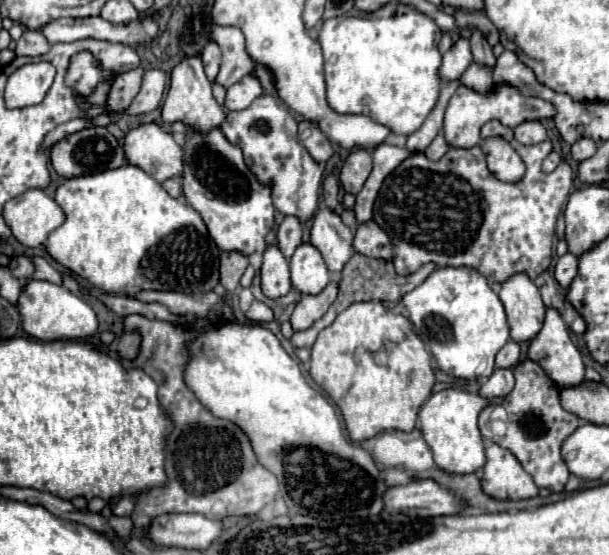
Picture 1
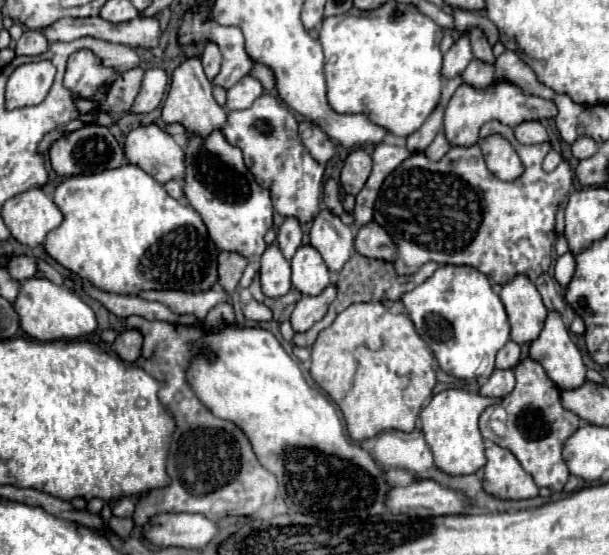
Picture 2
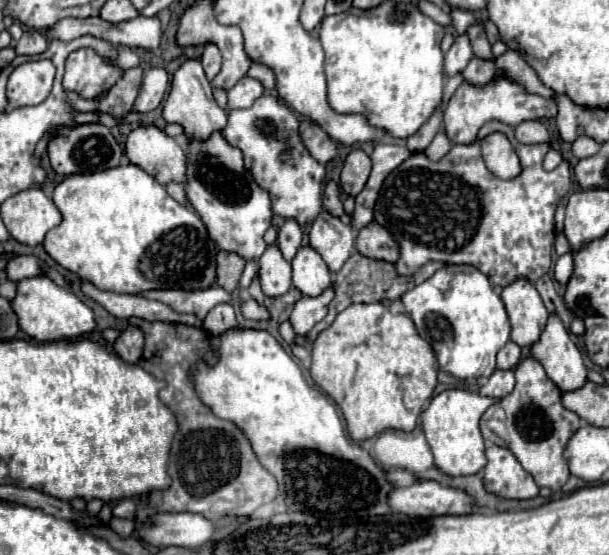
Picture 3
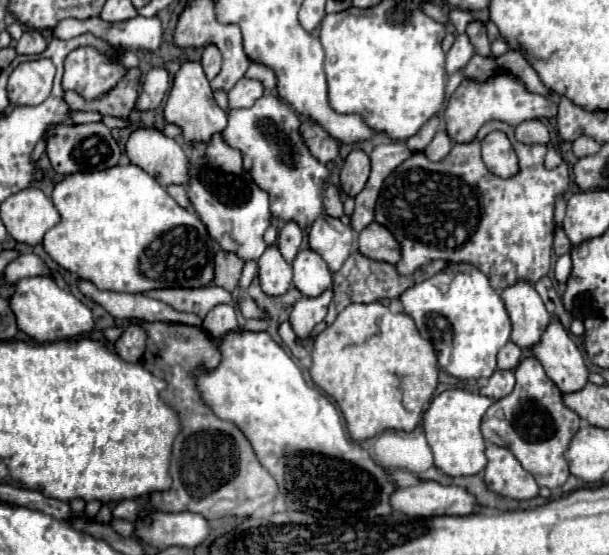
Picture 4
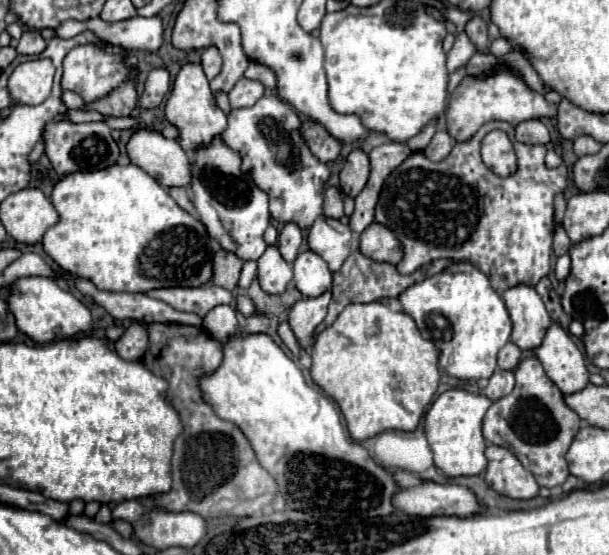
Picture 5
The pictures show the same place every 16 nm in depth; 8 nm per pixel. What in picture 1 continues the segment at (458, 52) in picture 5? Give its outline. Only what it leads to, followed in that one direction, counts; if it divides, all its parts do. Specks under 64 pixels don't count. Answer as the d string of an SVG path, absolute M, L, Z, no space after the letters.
M460 38L458 42L454 42L454 46L444 54L442 58L442 68L440 68L440 78L444 82L460 78L462 72L468 68L468 64L472 62L472 50L470 50L470 42L468 38Z

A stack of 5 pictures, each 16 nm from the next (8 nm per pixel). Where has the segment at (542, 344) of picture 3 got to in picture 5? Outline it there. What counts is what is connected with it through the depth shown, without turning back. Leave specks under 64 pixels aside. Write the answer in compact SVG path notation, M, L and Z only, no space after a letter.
M558 324L550 326L544 342L534 350L534 354L542 362L548 378L564 396L576 394L588 386L590 374L586 370L584 356Z

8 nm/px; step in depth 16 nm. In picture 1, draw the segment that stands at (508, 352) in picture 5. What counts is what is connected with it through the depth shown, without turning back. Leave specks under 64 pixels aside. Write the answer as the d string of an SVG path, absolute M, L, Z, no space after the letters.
M508 340L504 348L496 354L496 368L514 368L518 362L520 362L520 346Z

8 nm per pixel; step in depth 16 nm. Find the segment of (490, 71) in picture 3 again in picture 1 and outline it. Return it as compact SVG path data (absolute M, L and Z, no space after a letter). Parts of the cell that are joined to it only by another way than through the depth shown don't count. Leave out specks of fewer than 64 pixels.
M474 60L474 62L466 68L466 72L462 74L462 84L470 86L470 88L474 88L474 90L484 92L484 90L488 90L488 88L494 84L492 72L494 72L494 70L492 70L490 66L480 64L480 62Z

